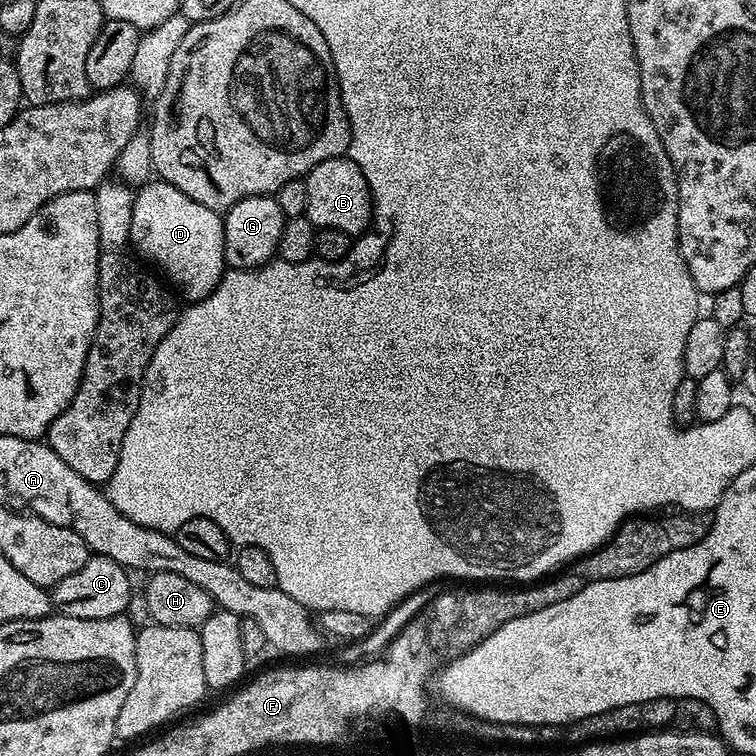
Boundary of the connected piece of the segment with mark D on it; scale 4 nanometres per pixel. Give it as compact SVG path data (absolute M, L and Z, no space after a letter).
M152 178L135 189L128 235L131 247L136 247L145 261L153 260L180 287L185 301L206 299L225 274L221 213L194 202L194 198L186 198L182 190L164 180Z

